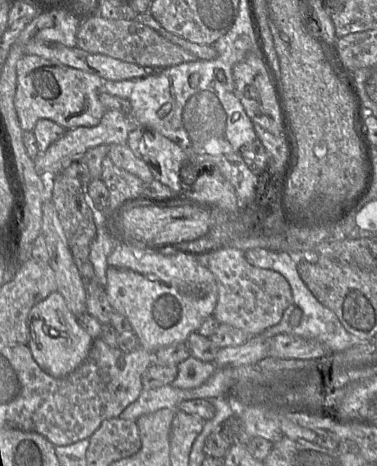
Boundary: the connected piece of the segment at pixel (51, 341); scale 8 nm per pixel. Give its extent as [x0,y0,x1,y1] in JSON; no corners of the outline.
[28,292,94,378]

